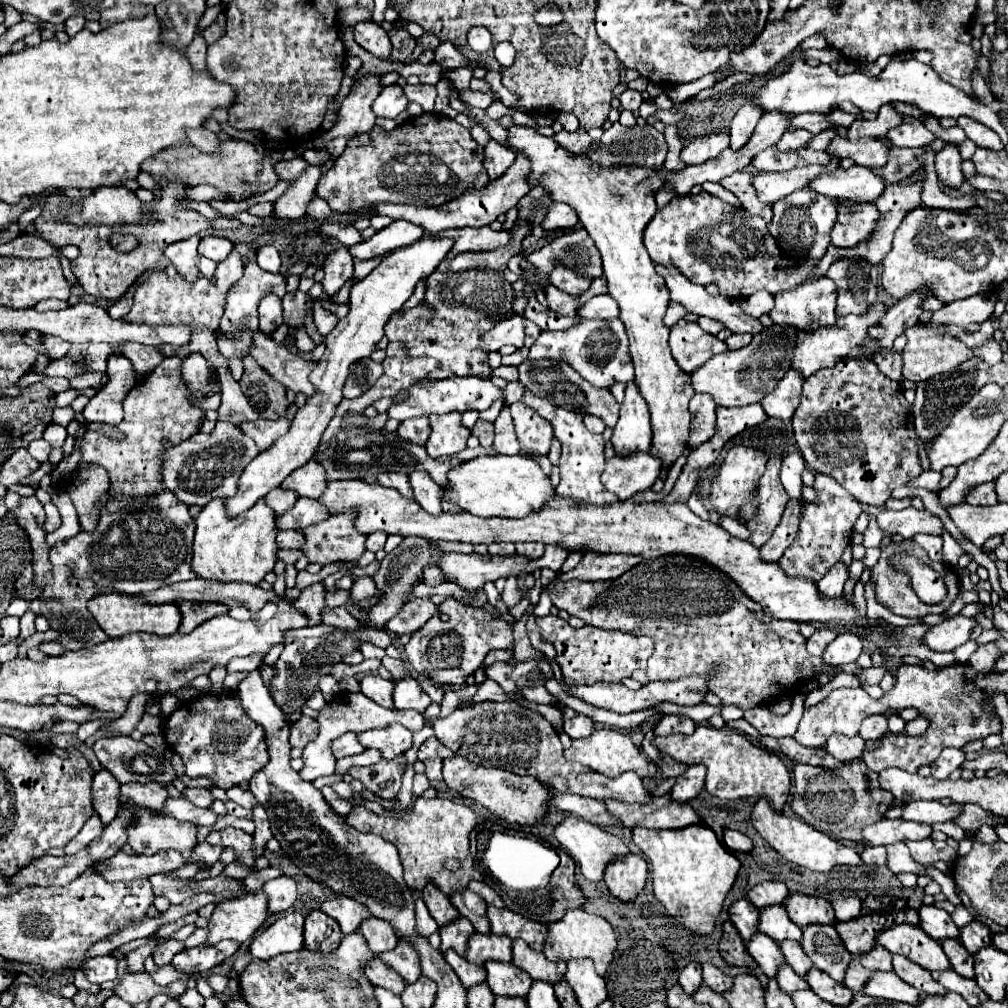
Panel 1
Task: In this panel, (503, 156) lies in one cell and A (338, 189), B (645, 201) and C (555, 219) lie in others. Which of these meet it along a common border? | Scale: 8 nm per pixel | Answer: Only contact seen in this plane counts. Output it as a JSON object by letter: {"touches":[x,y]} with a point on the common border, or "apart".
{"A":{"touches":[483,165]},"B":{"touches":[511,149]},"C":"apart"}

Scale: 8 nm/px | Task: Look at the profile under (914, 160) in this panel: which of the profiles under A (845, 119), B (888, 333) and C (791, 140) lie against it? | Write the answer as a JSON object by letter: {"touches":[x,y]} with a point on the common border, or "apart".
{"A":"apart","B":"apart","C":"apart"}

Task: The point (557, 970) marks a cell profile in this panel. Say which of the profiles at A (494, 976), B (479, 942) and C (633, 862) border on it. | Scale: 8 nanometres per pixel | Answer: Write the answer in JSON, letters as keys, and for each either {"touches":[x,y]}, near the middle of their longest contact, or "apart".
{"A":{"touches":[522,970]},"B":{"touches":[511,951]},"C":"apart"}

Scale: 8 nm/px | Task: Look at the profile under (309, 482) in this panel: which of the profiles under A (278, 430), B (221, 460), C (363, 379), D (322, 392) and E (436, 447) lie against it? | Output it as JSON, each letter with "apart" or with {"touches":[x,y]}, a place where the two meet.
{"A":"apart","B":"apart","C":"apart","D":{"touches":[296,469]},"E":"apart"}

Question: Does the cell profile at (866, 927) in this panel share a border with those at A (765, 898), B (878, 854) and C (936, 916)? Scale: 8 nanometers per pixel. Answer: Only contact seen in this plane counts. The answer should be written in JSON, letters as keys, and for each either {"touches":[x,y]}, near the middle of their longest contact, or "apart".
{"A":"apart","B":"apart","C":"apart"}

